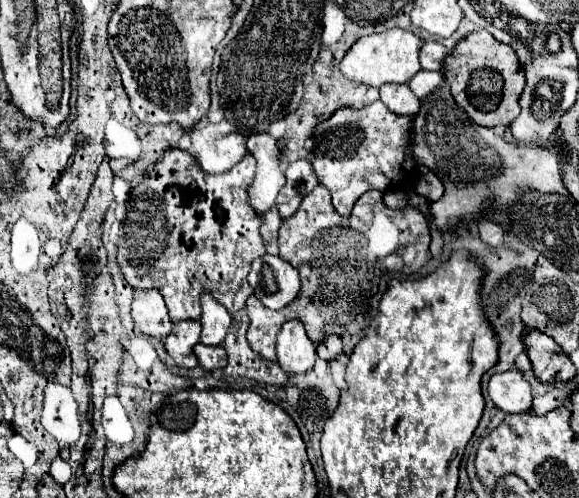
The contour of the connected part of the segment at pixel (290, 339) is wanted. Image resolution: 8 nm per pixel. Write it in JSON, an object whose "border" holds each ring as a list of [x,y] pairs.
{"border":[[[292,319],[282,325],[276,337],[276,355],[286,373],[306,373],[314,367],[316,345],[306,335],[302,321]]]}

